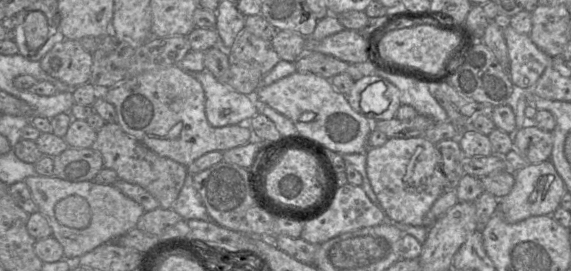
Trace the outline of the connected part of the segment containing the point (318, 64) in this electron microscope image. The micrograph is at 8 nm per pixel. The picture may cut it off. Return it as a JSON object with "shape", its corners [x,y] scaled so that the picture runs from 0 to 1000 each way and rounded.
{"shape":[[[536,144],[536,188],[532,188],[532,196],[515,232],[517,232],[518,262],[545,266],[548,273],[560,277],[571,292],[578,292],[583,280],[595,269],[611,273],[620,299],[636,284],[634,266],[625,251],[625,244],[620,232],[611,232],[611,229],[595,221],[585,207],[555,192],[552,185],[539,185],[538,144]]]}

